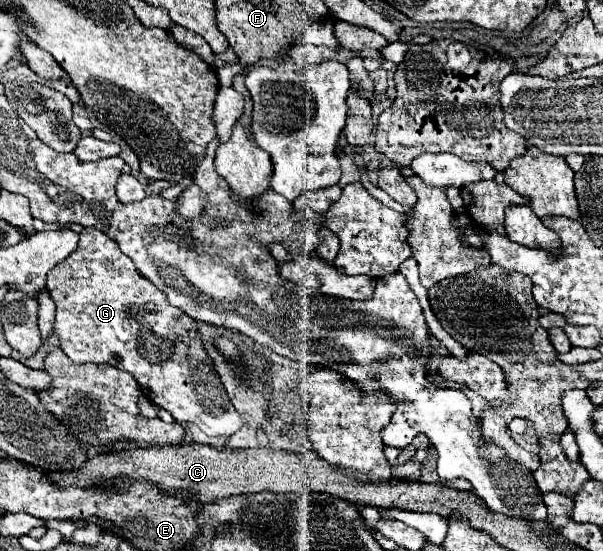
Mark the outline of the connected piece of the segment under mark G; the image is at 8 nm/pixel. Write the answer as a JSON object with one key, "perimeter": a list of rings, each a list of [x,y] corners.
{"perimeter":[[[85,228],[79,236],[81,240],[77,250],[59,262],[47,276],[47,290],[57,306],[55,334],[59,336],[61,350],[75,362],[111,364],[127,370],[139,382],[143,394],[159,408],[171,412],[177,422],[193,422],[207,436],[233,436],[243,426],[243,420],[229,402],[229,396],[213,370],[213,364],[201,344],[197,322],[179,308],[171,306],[165,300],[165,294],[137,272],[129,256],[125,256],[109,236],[95,228]]]}

